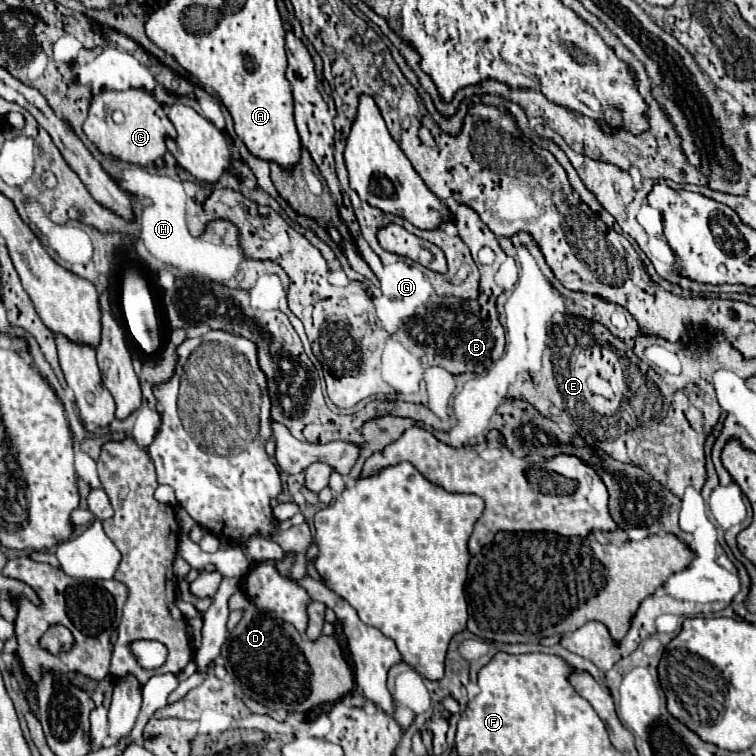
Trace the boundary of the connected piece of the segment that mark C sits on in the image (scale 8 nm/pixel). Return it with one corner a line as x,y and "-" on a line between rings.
131,88
125,92
103,90
91,102
89,118
83,124
83,132
101,154
137,166
149,166
161,160
167,154
165,142
169,138
177,138
175,128
165,114
165,108
147,90
141,88

